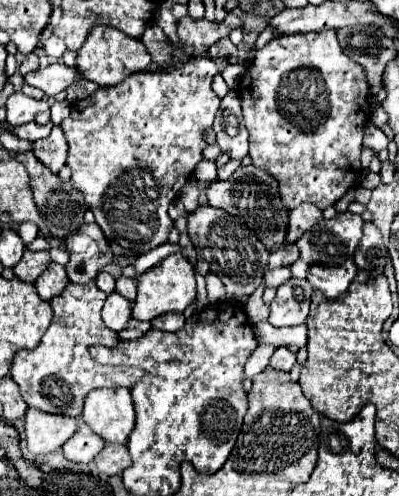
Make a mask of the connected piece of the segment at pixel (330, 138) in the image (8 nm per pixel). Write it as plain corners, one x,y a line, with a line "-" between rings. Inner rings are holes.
335,30
281,34
255,52
253,64
245,70
237,88
249,130
249,156
253,166
265,170
279,182
279,196
287,210
293,210
303,202
325,210
339,202
361,178
341,176
341,170
361,170
359,156
363,148
363,130
369,120
369,84
365,82
365,74
343,54

